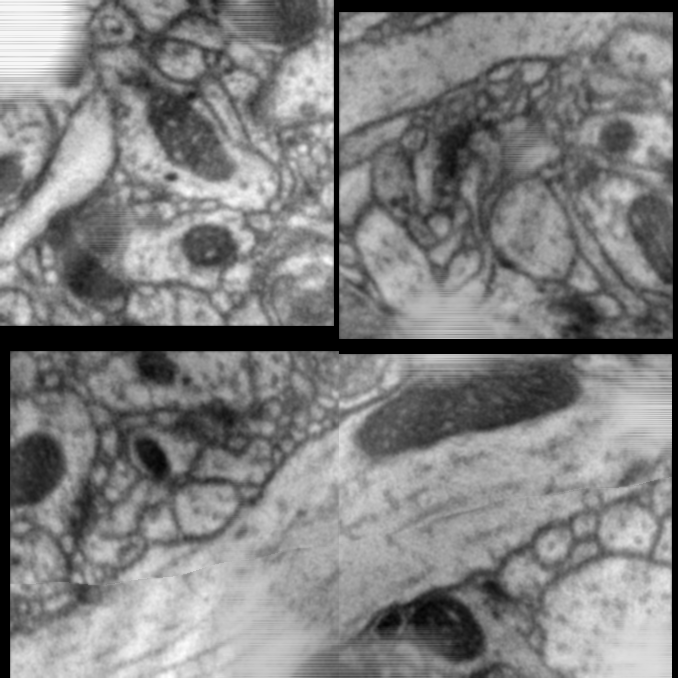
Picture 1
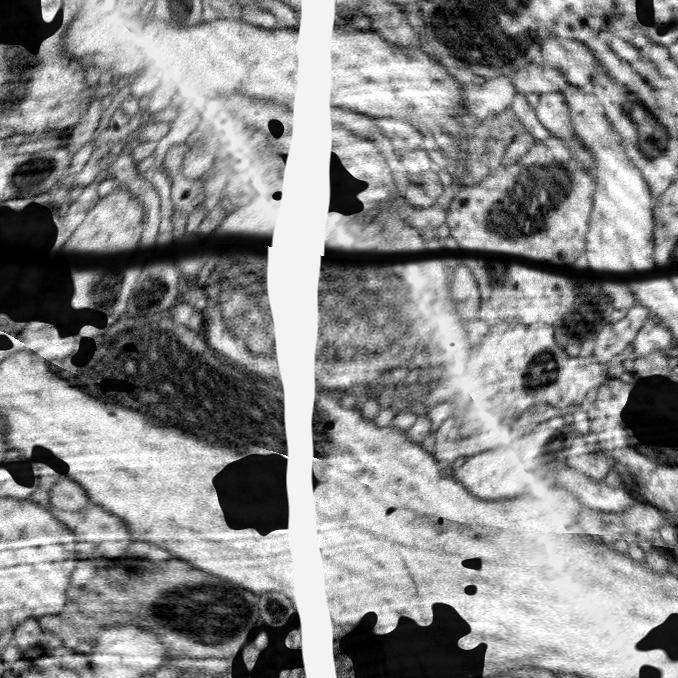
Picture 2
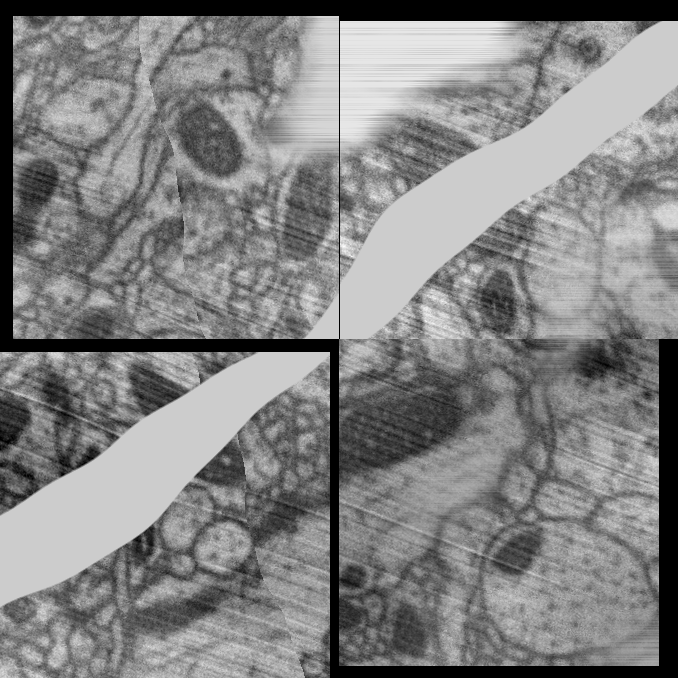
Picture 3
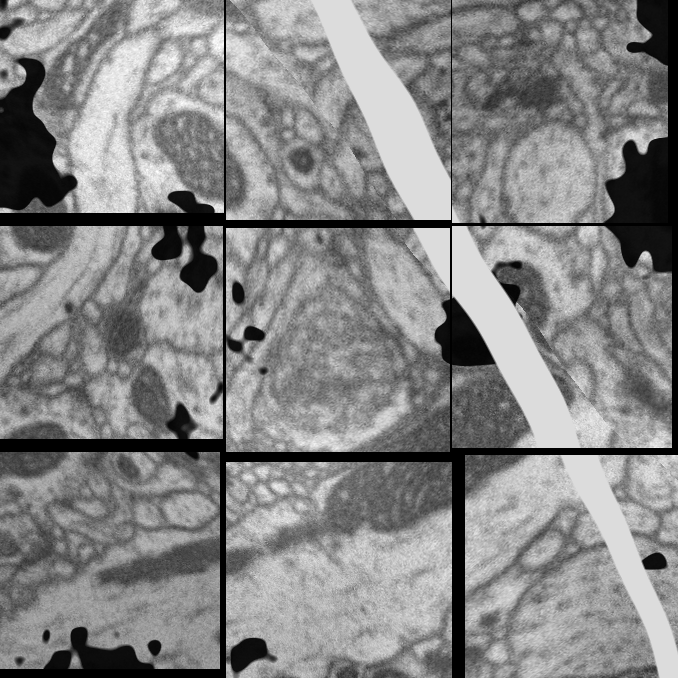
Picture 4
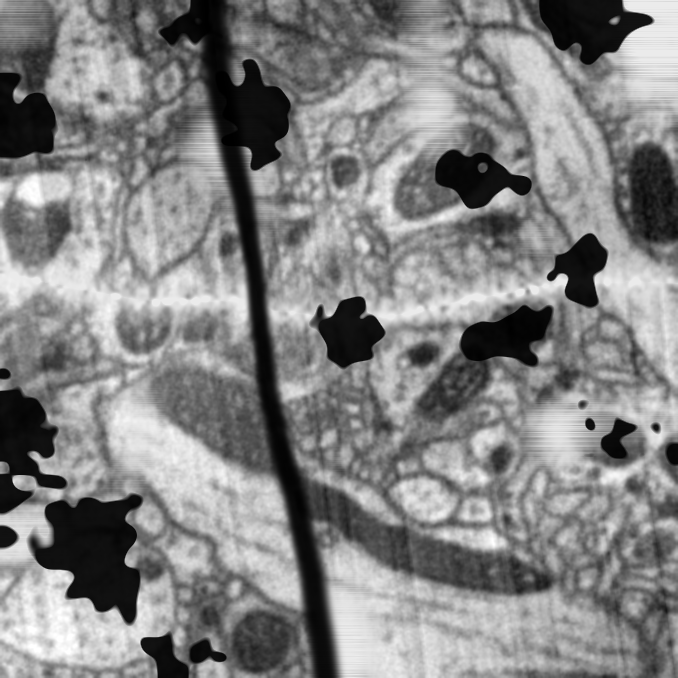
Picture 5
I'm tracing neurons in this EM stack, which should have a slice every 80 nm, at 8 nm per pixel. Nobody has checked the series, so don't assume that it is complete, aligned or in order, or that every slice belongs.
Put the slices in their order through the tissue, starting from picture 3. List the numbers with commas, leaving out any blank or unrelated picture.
3, 5, 4, 2, 1

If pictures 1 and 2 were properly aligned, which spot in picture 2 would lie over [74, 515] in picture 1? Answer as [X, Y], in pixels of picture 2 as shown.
[640, 487]

